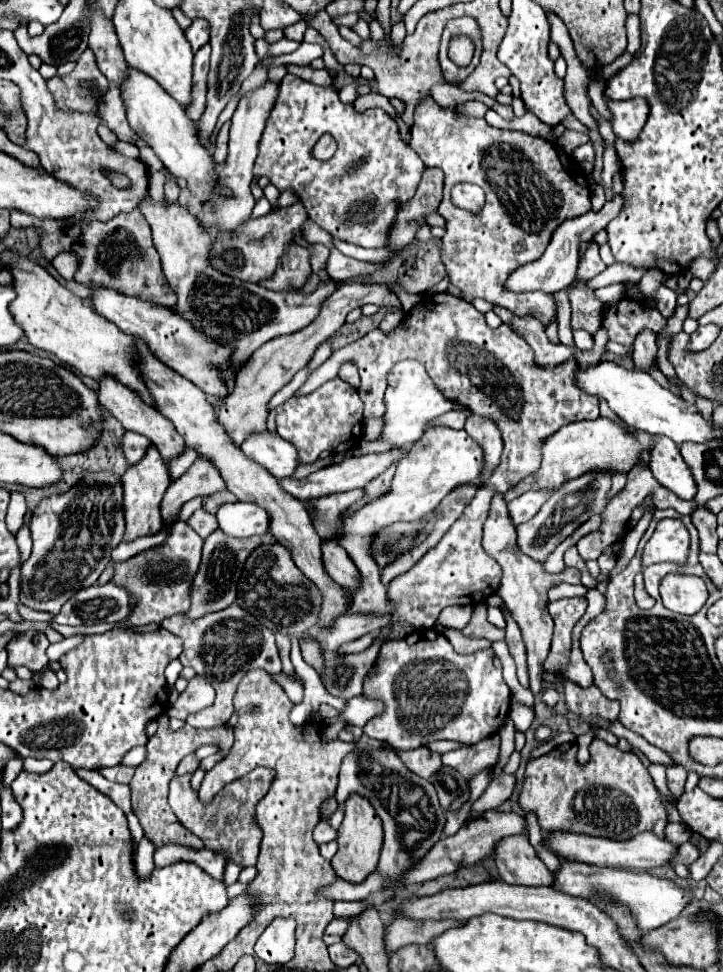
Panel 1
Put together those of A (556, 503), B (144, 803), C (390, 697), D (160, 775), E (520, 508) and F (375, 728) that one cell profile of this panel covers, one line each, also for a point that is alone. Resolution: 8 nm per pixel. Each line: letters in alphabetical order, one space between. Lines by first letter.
A
B D
C F
E

